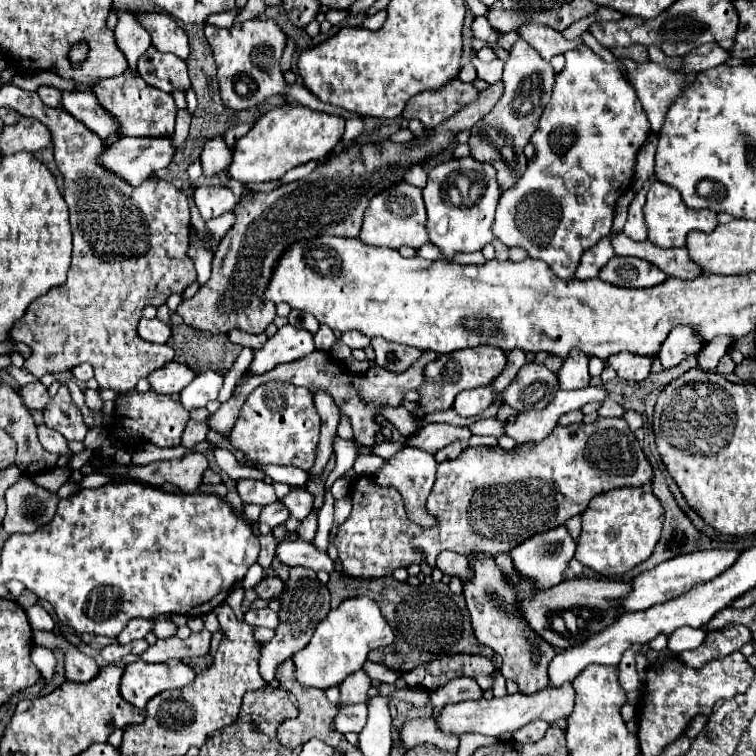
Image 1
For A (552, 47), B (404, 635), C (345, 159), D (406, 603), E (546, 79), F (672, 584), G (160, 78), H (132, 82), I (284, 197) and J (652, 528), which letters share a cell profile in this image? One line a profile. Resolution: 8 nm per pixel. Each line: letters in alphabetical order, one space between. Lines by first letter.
A
B D
C I
E
F
G
H
J

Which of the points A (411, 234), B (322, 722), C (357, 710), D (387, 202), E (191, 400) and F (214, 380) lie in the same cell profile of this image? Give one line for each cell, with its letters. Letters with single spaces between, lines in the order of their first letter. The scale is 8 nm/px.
A D
B
C
E F

